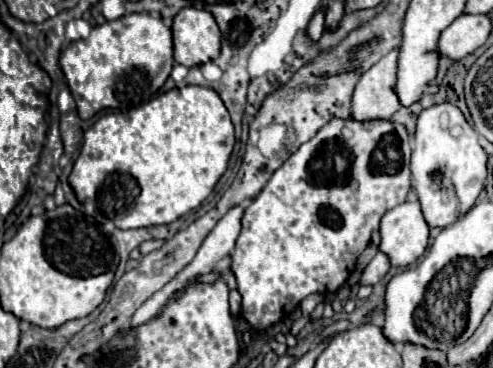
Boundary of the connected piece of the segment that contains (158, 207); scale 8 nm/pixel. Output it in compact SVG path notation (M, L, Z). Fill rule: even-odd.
M173 88L129 112L103 114L87 132L79 156L69 174L85 212L97 222L113 222L117 228L145 228L169 224L197 208L223 176L235 146L235 128L229 112L213 88Z

